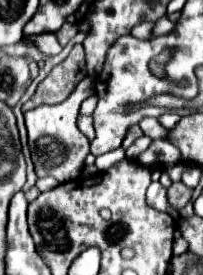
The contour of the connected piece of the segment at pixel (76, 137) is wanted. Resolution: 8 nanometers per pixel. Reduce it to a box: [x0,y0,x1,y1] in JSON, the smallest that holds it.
[24,76,94,182]

